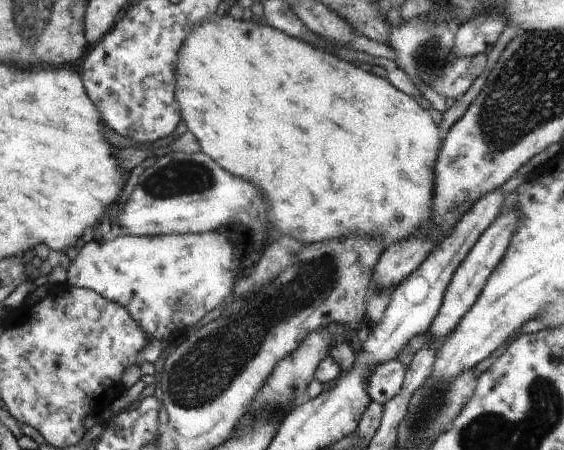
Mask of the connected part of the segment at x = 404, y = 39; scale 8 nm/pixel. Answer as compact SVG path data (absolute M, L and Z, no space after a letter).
M423 16L403 20L397 27L390 26L387 46L393 49L397 55L397 67L403 70L418 88L418 82L426 82L435 92L446 99L457 99L461 97L479 75L485 70L487 55L479 53L472 57L455 56L453 45L455 28L441 24L432 23Z

